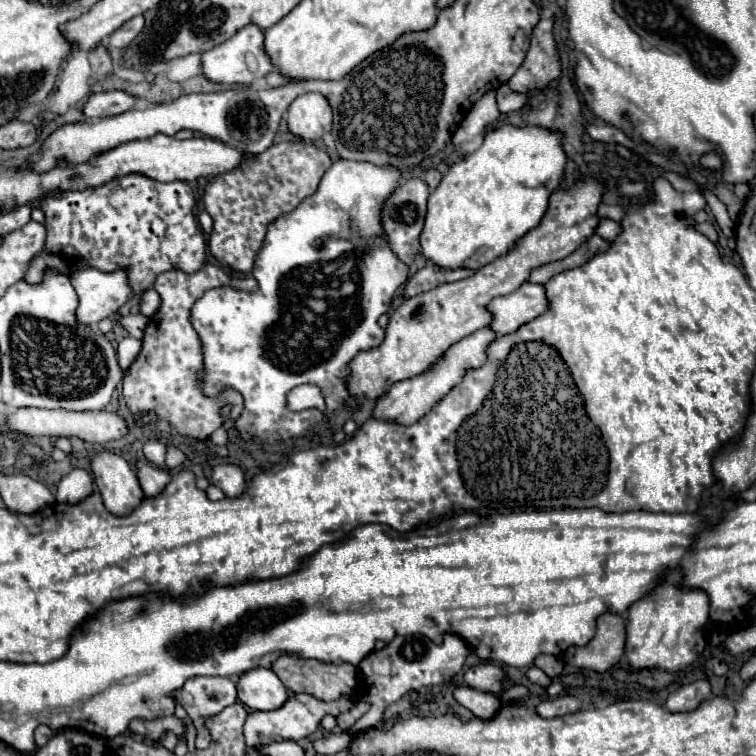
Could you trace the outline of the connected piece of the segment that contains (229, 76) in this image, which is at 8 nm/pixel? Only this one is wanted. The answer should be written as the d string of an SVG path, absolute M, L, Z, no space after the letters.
M255 25L243 27L243 31L237 31L231 39L227 39L227 43L221 43L219 47L213 47L211 51L203 53L203 75L213 83L251 85L253 79L265 77L273 69L275 67L271 63L271 57L265 53L265 47L263 47L263 31Z

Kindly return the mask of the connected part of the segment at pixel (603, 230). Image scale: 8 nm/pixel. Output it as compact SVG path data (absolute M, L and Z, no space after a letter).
M603 219L603 221L599 223L599 227L597 227L597 233L599 233L603 239L607 239L607 241L613 241L621 231L623 231L623 229L621 229L621 223L611 221L611 219Z

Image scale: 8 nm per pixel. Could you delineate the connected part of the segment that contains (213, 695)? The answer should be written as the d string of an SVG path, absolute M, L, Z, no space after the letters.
M193 677L187 679L179 691L173 691L171 697L175 703L183 705L187 715L195 721L195 745L201 749L209 745L209 733L203 727L203 719L217 715L227 705L233 705L237 701L237 689L229 677Z

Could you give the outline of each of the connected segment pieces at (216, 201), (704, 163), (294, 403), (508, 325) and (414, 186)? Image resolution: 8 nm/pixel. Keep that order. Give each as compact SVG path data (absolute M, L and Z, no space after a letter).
M281 141L259 155L245 157L239 167L215 175L205 185L205 209L213 219L209 251L223 265L249 273L267 233L267 225L287 211L293 211L305 197L317 191L319 179L331 167L325 149L305 141Z
M705 153L701 159L699 159L699 165L703 167L703 169L709 169L709 171L721 171L723 169L723 159L721 159L721 155L717 155L717 153Z
M299 385L287 395L287 403L291 409L309 409L317 407L323 409L325 403L319 399L319 389L315 385Z
M525 283L517 291L507 297L497 297L489 303L489 311L493 313L491 329L499 335L507 335L517 331L523 323L543 315L547 311L547 295L545 285Z
M411 177L401 187L387 199L383 207L383 227L385 227L385 241L391 245L395 255L405 261L407 265L413 263L415 255L419 253L419 235L423 229L425 213L427 213L427 197L429 197L429 187L423 179Z

